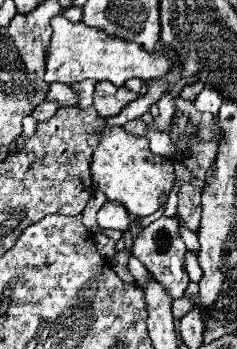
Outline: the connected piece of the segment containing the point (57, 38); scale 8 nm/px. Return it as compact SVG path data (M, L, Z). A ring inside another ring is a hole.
M53 16L51 28L53 28L53 36L51 36L51 50L47 56L47 72L45 72L47 84L61 82L73 86L81 80L95 78L95 80L107 80L115 86L123 86L129 78L139 78L145 82L153 78L163 78L173 68L173 62L165 54L145 52L139 44L127 40L121 42L119 38L113 38L97 28L89 28L83 22L73 24L65 16Z

